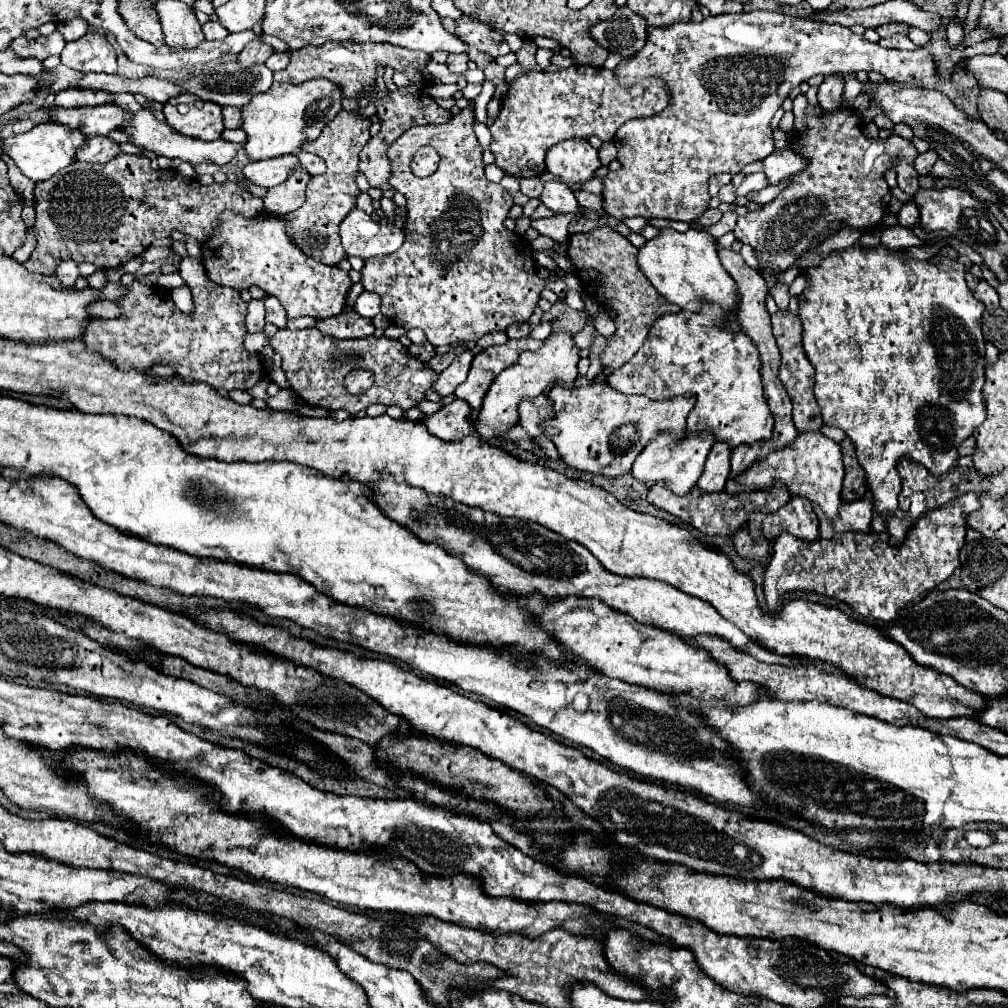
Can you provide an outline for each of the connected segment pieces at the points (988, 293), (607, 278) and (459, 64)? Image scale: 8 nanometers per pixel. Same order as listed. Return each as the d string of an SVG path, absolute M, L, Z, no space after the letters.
M980 279L978 287L974 289L974 297L976 297L978 301L982 301L982 303L986 305L986 309L988 309L988 311L992 311L992 309L998 309L998 307L1000 307L1000 299L998 299L996 289L994 289L994 287L990 287L984 279Z
M598 227L592 233L570 235L568 243L568 257L576 265L576 277L580 279L584 291L600 305L616 311L616 333L608 339L602 363L604 367L618 369L640 349L656 319L660 319L666 313L678 313L680 309L664 301L664 297L660 297L660 293L652 289L652 283L648 281L648 277L644 277L642 269L638 267L638 247L634 247L618 231L610 227Z
M450 53L448 61L446 61L446 65L448 65L448 69L452 73L466 71L466 63L468 63L468 55L466 53Z

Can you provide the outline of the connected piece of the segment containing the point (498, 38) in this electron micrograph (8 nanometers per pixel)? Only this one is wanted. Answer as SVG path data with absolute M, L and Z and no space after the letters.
M460 17L456 21L456 35L462 41L474 45L478 51L490 55L492 59L510 53L508 43L496 29L490 29L488 25L478 21L468 21L468 17Z

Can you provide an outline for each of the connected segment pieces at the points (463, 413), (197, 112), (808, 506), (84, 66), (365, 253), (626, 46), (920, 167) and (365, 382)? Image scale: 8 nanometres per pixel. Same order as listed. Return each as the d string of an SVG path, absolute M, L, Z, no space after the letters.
M454 399L452 403L444 405L440 411L432 415L424 415L422 423L426 429L444 439L444 441L456 441L460 437L466 437L472 433L470 429L470 405L462 399Z
M182 93L178 97L170 97L164 103L166 123L188 137L196 137L202 141L216 141L224 129L222 123L222 107L204 101L198 95Z
M792 497L784 509L778 509L776 513L764 517L760 513L754 513L748 519L746 527L756 539L766 535L768 541L774 541L780 531L792 533L794 537L808 543L818 539L818 517L812 509L812 503L804 497Z
M92 31L78 41L66 43L62 51L62 63L82 73L116 73L116 51L106 39L106 35Z
M352 209L344 217L340 223L340 237L346 255L360 259L390 255L404 243L402 229L376 223L360 209Z
M626 5L618 7L612 19L602 21L590 29L592 37L604 45L610 53L618 55L634 55L638 53L648 37L648 27L642 17L636 17Z
M926 151L926 153L920 153L914 161L914 169L918 171L918 175L930 175L930 169L934 165L934 161L938 159L936 151Z
M352 369L344 379L348 393L354 393L354 395L364 393L368 387L372 387L372 383L374 383L374 373L366 369Z

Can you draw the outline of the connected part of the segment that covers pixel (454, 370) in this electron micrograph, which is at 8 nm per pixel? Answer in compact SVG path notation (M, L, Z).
M466 349L462 355L458 355L440 375L438 375L438 381L434 383L434 391L438 395L452 395L454 389L466 381L466 375L468 375L468 369L470 369L470 363L474 359L478 349Z

